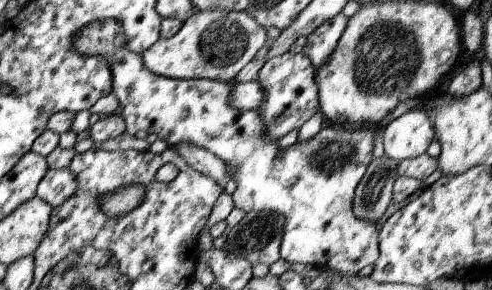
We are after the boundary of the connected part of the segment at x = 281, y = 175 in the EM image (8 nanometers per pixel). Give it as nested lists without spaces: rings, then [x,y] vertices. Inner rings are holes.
[[[104,18],[86,24],[74,36],[74,48],[82,56],[98,56],[104,58],[112,71],[113,92],[120,104],[120,114],[125,120],[125,132],[134,136],[144,130],[149,134],[157,134],[157,138],[166,140],[170,147],[178,142],[188,142],[194,146],[202,146],[228,164],[234,174],[230,178],[236,182],[236,190],[232,194],[234,206],[248,213],[250,210],[269,209],[284,216],[284,236],[280,242],[280,256],[286,262],[294,264],[314,264],[324,272],[337,270],[354,274],[364,266],[376,262],[379,255],[379,238],[377,224],[370,220],[360,220],[354,216],[353,200],[355,190],[366,170],[374,159],[372,146],[377,138],[378,128],[365,126],[351,128],[341,124],[324,126],[310,140],[300,140],[290,148],[280,148],[278,142],[268,140],[266,124],[258,110],[236,110],[230,102],[233,82],[218,80],[173,79],[152,74],[143,56],[126,48],[126,36],[114,18]]]

